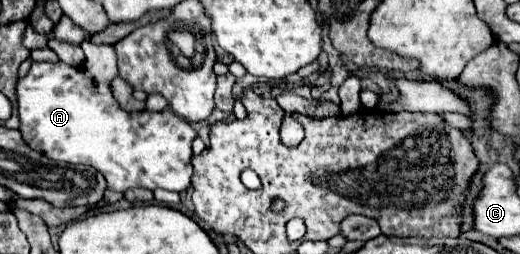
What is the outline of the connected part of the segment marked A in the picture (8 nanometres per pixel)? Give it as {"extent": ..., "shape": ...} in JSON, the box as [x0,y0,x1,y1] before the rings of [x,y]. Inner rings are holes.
{"extent":[17,39,195,191],"shape":[[[89,39],[83,43],[85,63],[71,67],[65,63],[33,63],[29,73],[17,83],[19,99],[19,117],[21,133],[33,149],[45,153],[53,161],[65,163],[83,163],[101,171],[107,179],[107,187],[113,191],[127,191],[131,187],[145,189],[167,189],[167,191],[185,191],[191,185],[191,143],[195,139],[195,129],[175,115],[173,111],[161,113],[127,113],[123,111],[111,95],[109,83],[117,77],[117,57],[111,45],[95,45]]]}

